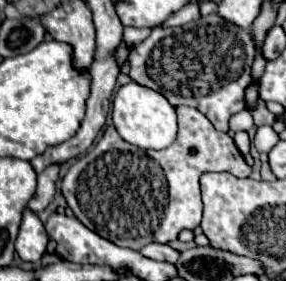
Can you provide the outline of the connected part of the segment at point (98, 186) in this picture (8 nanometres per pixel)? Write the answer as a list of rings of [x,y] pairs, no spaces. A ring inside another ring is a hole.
[[[178,107],[178,137],[162,151],[144,151],[130,145],[118,135],[114,125],[108,125],[96,147],[68,169],[62,179],[62,195],[88,229],[118,247],[142,249],[152,241],[170,243],[178,239],[182,229],[196,229],[200,225],[200,175],[210,171],[230,171],[236,177],[250,177],[250,165],[244,161],[232,137],[216,131],[198,109]],[[158,177],[164,179],[164,185],[152,183]]]

